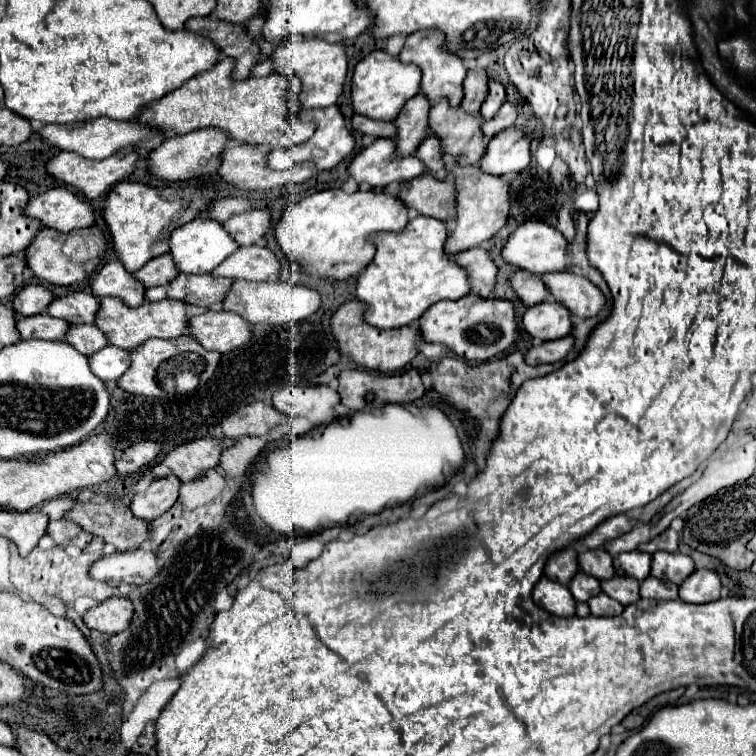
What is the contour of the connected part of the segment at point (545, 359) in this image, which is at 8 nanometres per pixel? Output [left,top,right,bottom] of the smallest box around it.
[526,336,574,366]

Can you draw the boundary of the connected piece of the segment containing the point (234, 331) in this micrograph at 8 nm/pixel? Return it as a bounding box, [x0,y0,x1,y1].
[188,312,252,352]

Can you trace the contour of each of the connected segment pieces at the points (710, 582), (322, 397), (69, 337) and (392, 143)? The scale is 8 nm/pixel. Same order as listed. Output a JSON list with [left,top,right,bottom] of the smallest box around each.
[[680,570,720,604],[272,386,340,424],[64,324,108,356],[348,138,426,188]]

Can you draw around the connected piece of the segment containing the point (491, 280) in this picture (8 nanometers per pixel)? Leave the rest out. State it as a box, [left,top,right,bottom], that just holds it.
[456,248,498,298]

